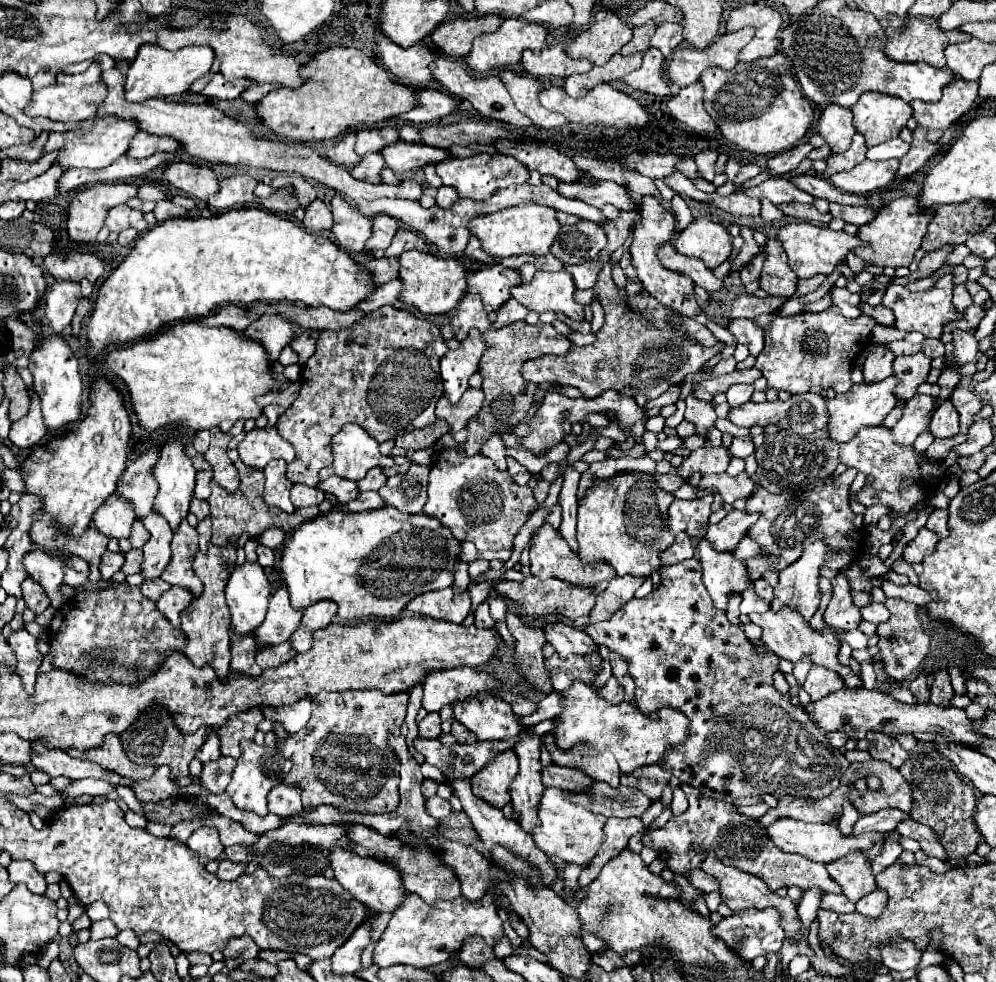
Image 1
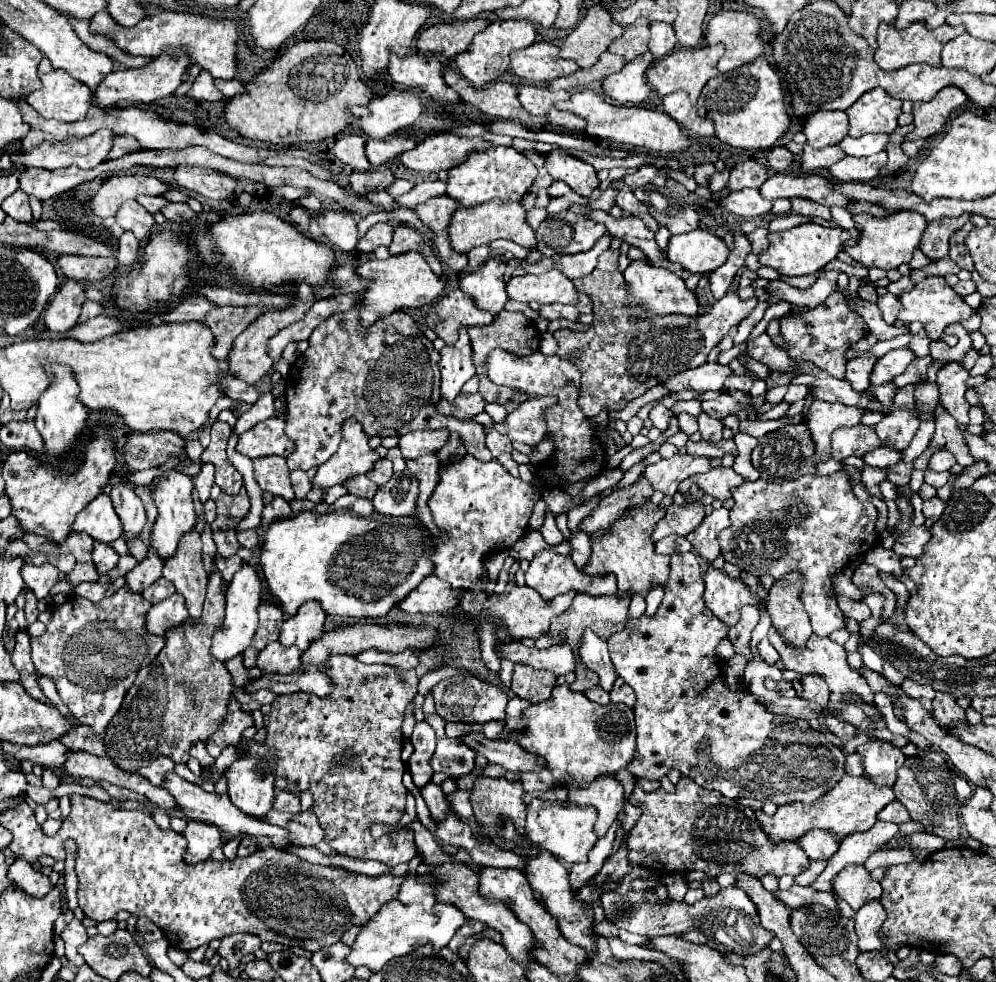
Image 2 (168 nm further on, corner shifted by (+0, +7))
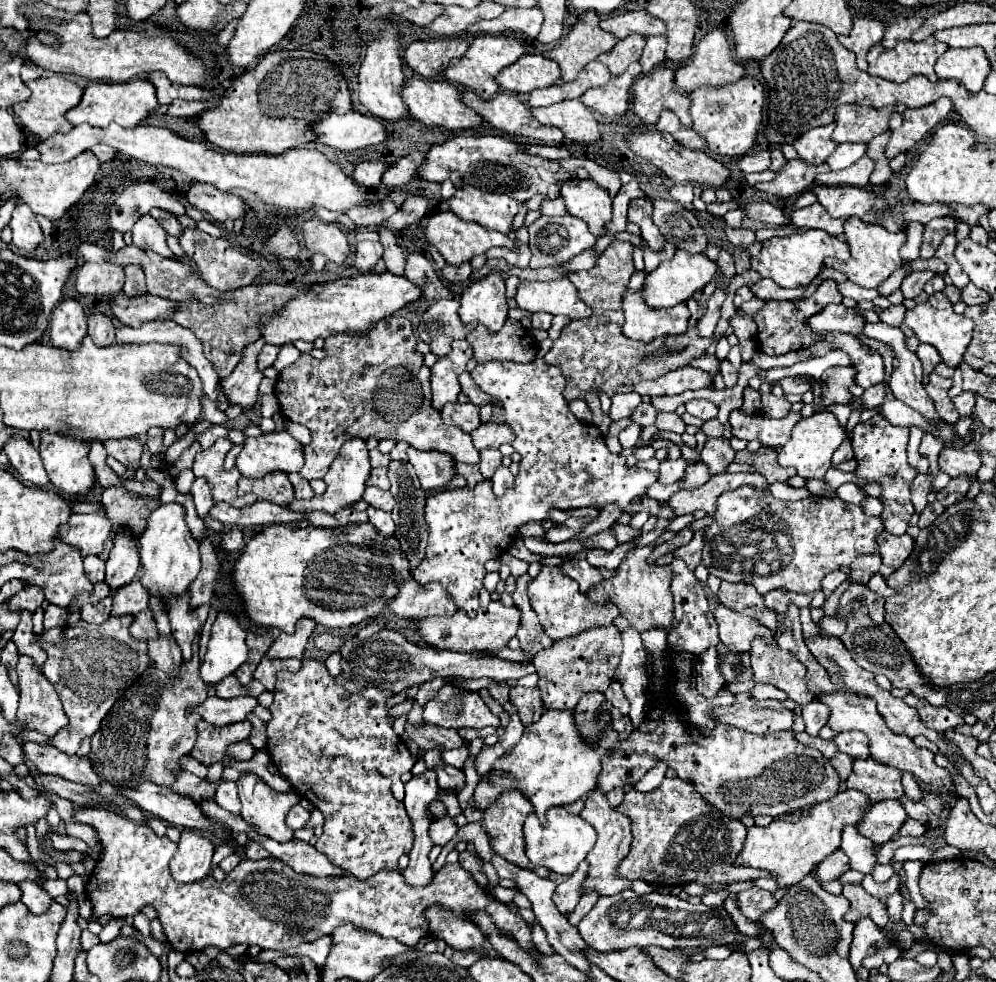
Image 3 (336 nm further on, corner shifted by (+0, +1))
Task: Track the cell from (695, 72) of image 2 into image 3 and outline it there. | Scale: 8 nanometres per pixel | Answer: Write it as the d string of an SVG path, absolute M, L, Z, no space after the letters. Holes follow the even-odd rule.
M666 65L656 67L652 73L648 73L644 77L638 77L632 85L632 111L634 111L634 115L640 117L640 125L644 125L648 129L658 123L660 111L666 111L666 109L676 113L684 127L690 127L692 119L690 119L688 107L690 107L690 97L680 95L678 91L674 91L674 69L670 69Z

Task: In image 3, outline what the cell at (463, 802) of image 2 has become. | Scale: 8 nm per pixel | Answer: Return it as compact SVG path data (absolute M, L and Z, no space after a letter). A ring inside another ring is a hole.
M548 709L538 723L526 727L520 743L512 749L510 755L500 757L492 771L502 771L502 779L494 781L482 777L476 791L474 801L478 807L492 805L504 791L520 791L534 807L534 813L542 817L546 809L574 803L576 799L586 797L596 787L596 775L600 773L600 757L610 753L610 747L618 743L618 733L612 725L606 729L604 737L598 745L586 745L576 727L574 727L574 713L568 711L552 711Z

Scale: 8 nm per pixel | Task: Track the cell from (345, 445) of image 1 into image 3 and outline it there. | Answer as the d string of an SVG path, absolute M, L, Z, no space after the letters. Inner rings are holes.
M350 439L342 445L338 457L332 461L324 481L326 481L326 493L324 495L316 495L312 497L310 501L300 501L300 499L294 499L290 503L290 509L292 511L316 511L316 509L322 509L322 511L328 511L328 513L336 513L338 509L342 507L350 507L354 505L356 501L362 499L362 493L366 489L366 479L370 475L370 459L368 459L368 449L366 449L366 441L362 439Z

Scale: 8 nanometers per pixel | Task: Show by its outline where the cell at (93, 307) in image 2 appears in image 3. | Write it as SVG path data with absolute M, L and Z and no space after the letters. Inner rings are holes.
M90 315L88 317L88 335L96 345L112 345L116 329L108 315Z

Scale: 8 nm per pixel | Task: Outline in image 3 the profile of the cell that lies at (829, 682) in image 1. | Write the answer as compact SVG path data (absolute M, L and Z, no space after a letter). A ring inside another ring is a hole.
M810 701L810 703L806 703L804 707L802 707L802 719L804 719L804 723L806 723L806 733L810 735L810 737L818 737L818 731L826 725L826 721L828 721L828 715L830 715L830 709L828 709L828 705L824 705L822 701Z

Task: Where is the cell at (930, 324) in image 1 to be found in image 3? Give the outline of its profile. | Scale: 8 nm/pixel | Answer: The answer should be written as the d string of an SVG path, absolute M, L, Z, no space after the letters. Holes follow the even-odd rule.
M934 293L926 303L916 305L914 309L906 311L904 323L914 331L914 335L918 337L920 343L928 343L928 345L936 347L936 351L942 357L942 363L946 363L948 367L958 367L960 365L960 361L964 357L964 351L970 345L972 329L974 329L974 323L968 317L956 315L952 311L952 303L944 297L944 293Z

